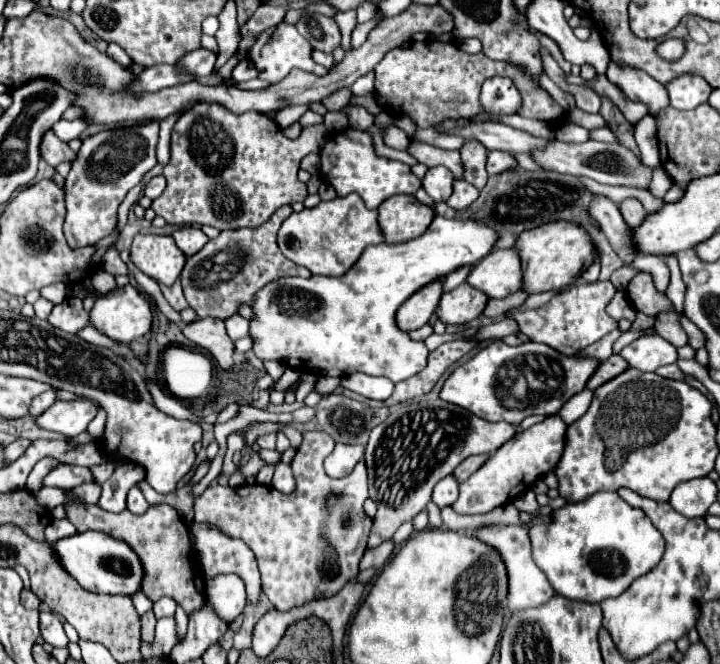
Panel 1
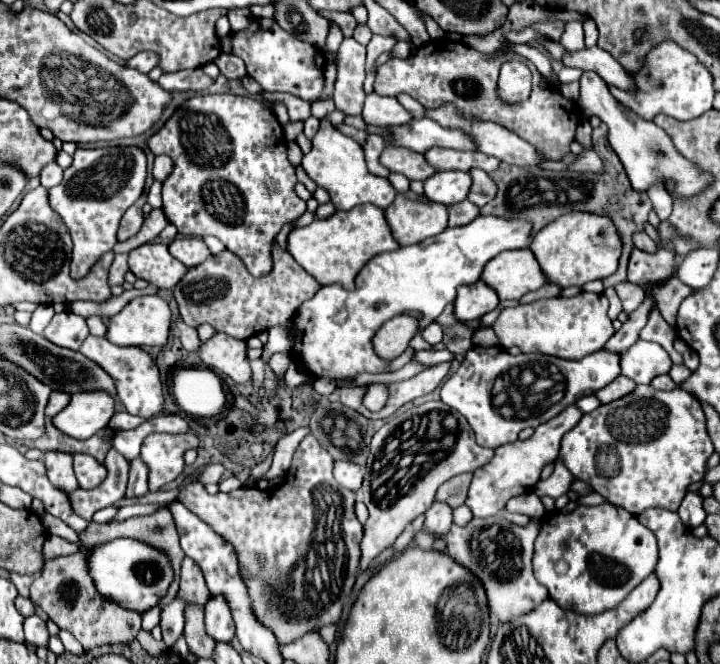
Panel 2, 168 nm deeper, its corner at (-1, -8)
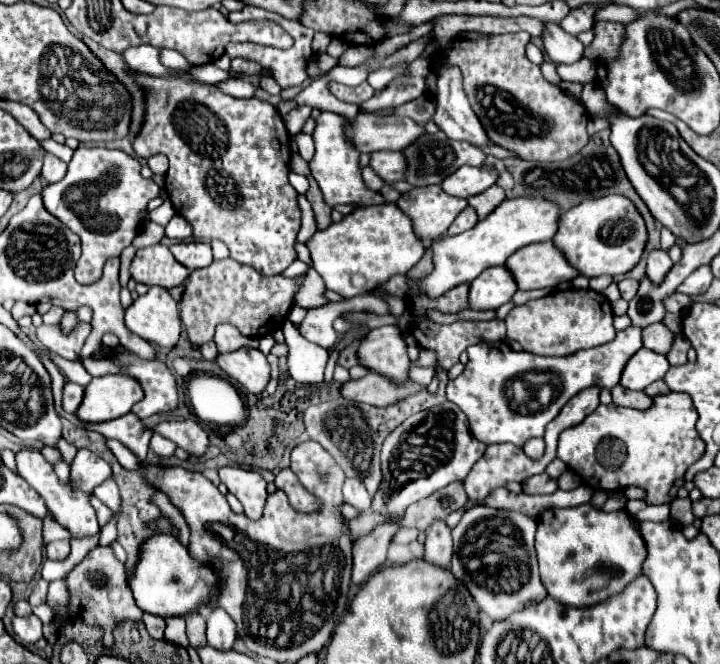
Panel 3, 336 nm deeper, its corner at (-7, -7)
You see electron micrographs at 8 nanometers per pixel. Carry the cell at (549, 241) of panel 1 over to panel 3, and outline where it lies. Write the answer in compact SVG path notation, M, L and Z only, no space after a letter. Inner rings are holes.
M604 196L600 200L584 200L576 208L560 216L556 236L552 238L554 246L566 256L568 264L580 274L594 276L622 276L632 270L646 244L646 226L630 200L624 196ZM600 230L600 236L598 236Z

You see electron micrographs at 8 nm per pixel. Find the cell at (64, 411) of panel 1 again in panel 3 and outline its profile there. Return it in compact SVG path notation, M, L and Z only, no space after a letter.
M126 374L92 378L84 390L84 400L76 410L76 416L86 424L108 422L128 414L142 396L140 384Z

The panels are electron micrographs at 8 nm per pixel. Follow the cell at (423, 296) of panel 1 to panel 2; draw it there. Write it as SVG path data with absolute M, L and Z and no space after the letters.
M396 315L396 317L388 319L378 329L378 333L372 337L376 355L384 361L396 359L408 347L410 339L414 337L416 331L418 331L418 321L408 315Z

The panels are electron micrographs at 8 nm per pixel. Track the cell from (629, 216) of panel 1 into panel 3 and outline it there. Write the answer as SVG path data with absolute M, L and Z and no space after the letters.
M650 250L648 252L646 272L648 272L648 278L652 282L660 282L666 276L670 266L672 266L672 260L670 260L668 252L664 252L664 250Z

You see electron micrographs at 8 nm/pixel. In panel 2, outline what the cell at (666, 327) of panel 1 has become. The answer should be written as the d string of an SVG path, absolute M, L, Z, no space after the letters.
M670 277L670 281L666 281L666 285L662 285L662 289L658 289L658 307L662 317L676 327L677 312L680 303L690 297L694 291L686 285L682 285L676 277Z

